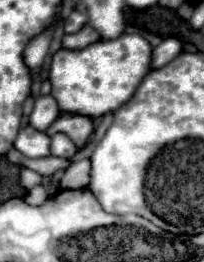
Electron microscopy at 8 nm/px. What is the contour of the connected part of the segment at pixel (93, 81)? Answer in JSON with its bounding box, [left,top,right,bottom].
[49,33,151,119]

